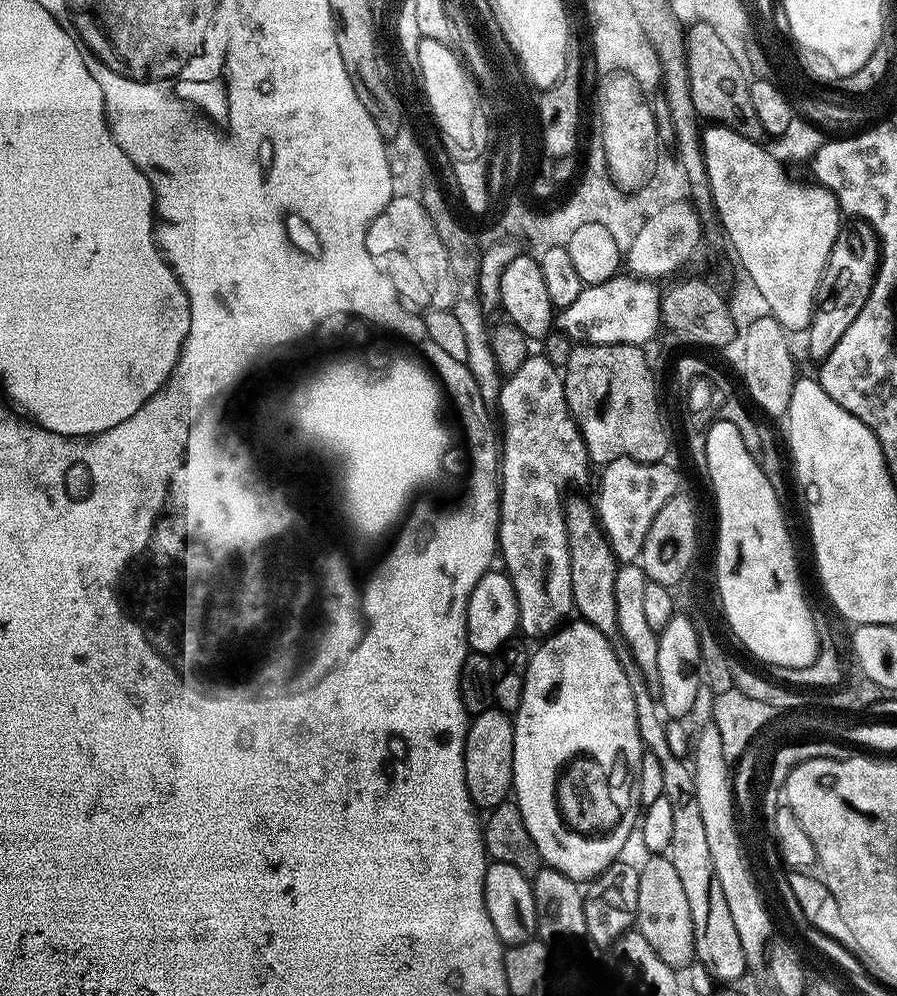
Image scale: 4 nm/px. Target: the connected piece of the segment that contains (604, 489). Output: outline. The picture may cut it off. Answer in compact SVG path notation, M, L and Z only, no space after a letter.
M618 458L603 465L600 476L600 497L594 500L594 507L600 521L600 528L613 555L620 562L639 561L642 542L650 530L650 522L671 496L677 495L680 476L668 462L647 464L630 458Z

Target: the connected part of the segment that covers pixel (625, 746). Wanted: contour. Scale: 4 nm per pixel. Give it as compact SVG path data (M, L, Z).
M579 618L573 619L571 622L565 623L563 627L552 633L550 636L545 636L539 641L540 644L528 657L528 673L526 674L526 682L524 683L524 693L522 694L522 702L520 707L514 713L514 766L512 767L512 792L514 793L514 803L518 806L518 810L522 814L522 822L526 822L526 830L530 830L530 838L534 838L534 846L538 846L538 854L541 861L547 867L558 870L562 874L566 874L566 878L577 882L585 882L584 880L592 880L603 877L603 874L611 864L617 863L621 859L620 851L628 844L628 839L633 839L634 833L638 828L638 797L636 795L636 777L640 771L640 759L645 752L643 742L638 734L638 722L636 721L636 711L634 710L634 694L632 687L628 681L628 675L624 673L624 668L620 664L620 659L616 657L616 648L613 641L607 636L603 636L594 626L590 626L585 620Z

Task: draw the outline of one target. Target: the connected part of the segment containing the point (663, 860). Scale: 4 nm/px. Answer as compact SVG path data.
M652 854L638 871L638 910L635 927L650 942L650 947L666 966L683 970L696 960L694 946L694 921L690 918L690 905L682 887L682 881L674 870L671 859L664 854Z

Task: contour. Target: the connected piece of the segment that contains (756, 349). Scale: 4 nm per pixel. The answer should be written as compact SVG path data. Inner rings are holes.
M763 314L764 316L760 316L757 320L752 320L748 324L748 329L743 329L742 332L742 340L744 336L744 384L748 387L748 392L752 395L752 400L757 404L758 407L761 408L762 411L765 412L768 416L780 416L783 417L788 410L788 403L790 402L790 394L794 390L794 386L796 385L796 381L798 379L798 373L796 373L796 360L792 357L792 344L788 339L790 339L789 333L786 329L783 328L780 323L778 323L775 318L772 317L771 314Z

